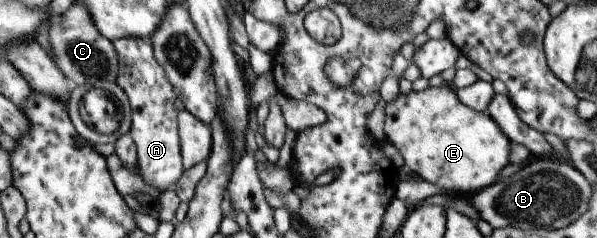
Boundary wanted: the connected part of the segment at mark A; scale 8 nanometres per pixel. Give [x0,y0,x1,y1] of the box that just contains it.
[112,37,184,192]

